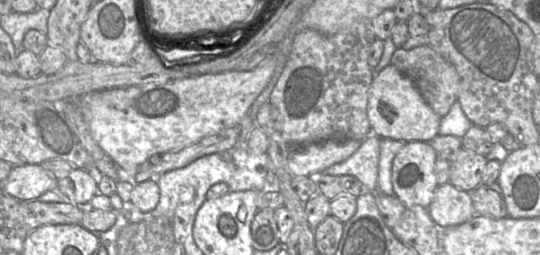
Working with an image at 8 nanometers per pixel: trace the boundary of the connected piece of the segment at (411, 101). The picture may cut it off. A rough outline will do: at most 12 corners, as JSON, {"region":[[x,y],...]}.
{"region":[[392,64],[373,77],[372,134],[430,142],[442,118]]}

